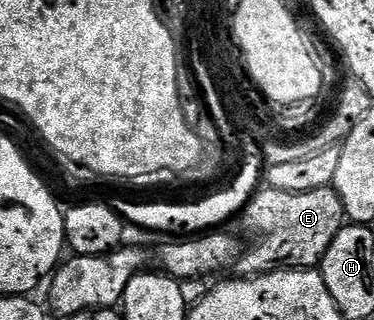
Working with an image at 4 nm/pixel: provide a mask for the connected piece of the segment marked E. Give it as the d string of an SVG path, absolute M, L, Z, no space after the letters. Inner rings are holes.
M332 187L292 193L258 188L240 214L239 222L253 236L253 246L242 252L235 269L245 277L274 273L277 269L317 269L327 247L347 224L345 208Z

